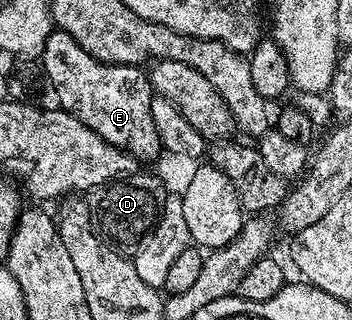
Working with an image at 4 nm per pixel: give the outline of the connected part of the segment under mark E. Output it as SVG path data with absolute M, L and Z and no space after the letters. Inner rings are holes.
M58 28L52 29L45 40L41 64L55 89L55 98L59 101L56 103L93 128L101 140L127 151L137 160L159 157L161 147L151 112L151 79L140 67L109 66L99 62L89 56L69 32Z

